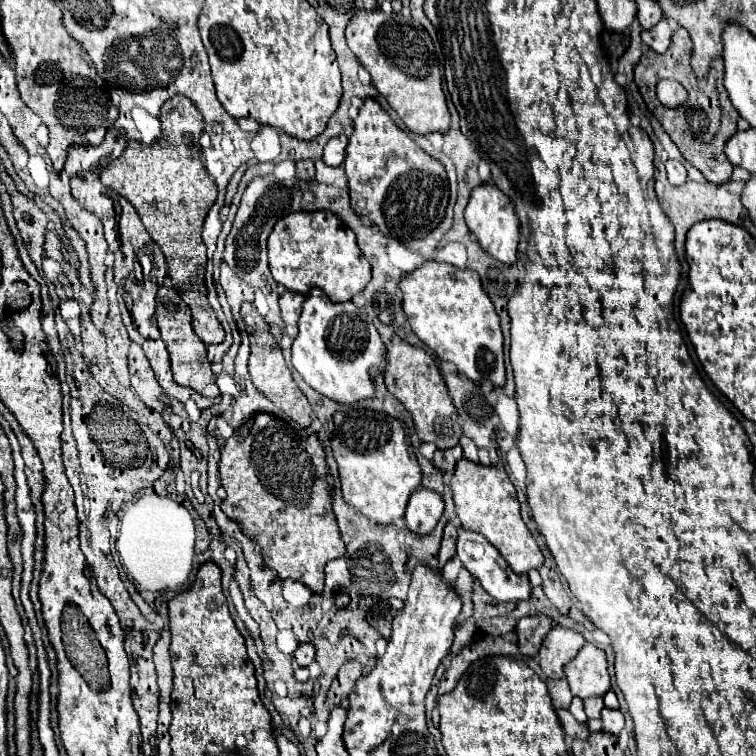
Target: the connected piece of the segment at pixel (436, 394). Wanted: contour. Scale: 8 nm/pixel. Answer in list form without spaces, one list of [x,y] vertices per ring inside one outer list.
[[[393,337],[387,345],[387,371],[385,385],[391,395],[395,395],[415,421],[415,429],[421,441],[435,443],[437,449],[451,449],[459,443],[461,427],[457,423],[457,409],[447,393],[445,381],[435,365],[435,361],[419,347],[409,345],[401,337]]]

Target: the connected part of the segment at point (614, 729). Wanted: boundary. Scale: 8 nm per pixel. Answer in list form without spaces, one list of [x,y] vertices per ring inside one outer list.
[[[603,709],[601,711],[601,721],[603,721],[603,729],[609,731],[609,733],[615,733],[615,735],[619,735],[619,731],[625,725],[623,713],[619,709]]]

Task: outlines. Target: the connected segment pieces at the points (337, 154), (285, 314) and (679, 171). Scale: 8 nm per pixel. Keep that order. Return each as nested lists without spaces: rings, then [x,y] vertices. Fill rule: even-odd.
[[[337,135],[337,137],[329,139],[329,143],[323,149],[323,161],[331,167],[339,167],[345,159],[345,147],[347,147],[345,135]]]
[[[287,291],[281,299],[279,299],[279,307],[281,307],[281,317],[285,321],[285,325],[297,325],[299,315],[301,315],[301,305],[303,305],[305,297],[301,293],[293,293]]]
[[[665,161],[665,167],[667,167],[667,177],[669,177],[669,183],[671,185],[683,185],[685,179],[687,179],[687,173],[685,173],[685,167],[679,163],[679,161]]]

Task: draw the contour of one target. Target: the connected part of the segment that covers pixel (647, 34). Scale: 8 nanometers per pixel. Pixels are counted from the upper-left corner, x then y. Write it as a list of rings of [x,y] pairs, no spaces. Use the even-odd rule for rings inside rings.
[[[661,19],[655,27],[651,27],[651,29],[647,29],[647,31],[641,31],[641,39],[643,39],[643,43],[647,45],[647,47],[651,47],[653,51],[657,51],[657,53],[665,53],[667,51],[667,47],[669,47],[669,39],[671,39],[671,27],[667,25],[667,21],[665,19]]]

